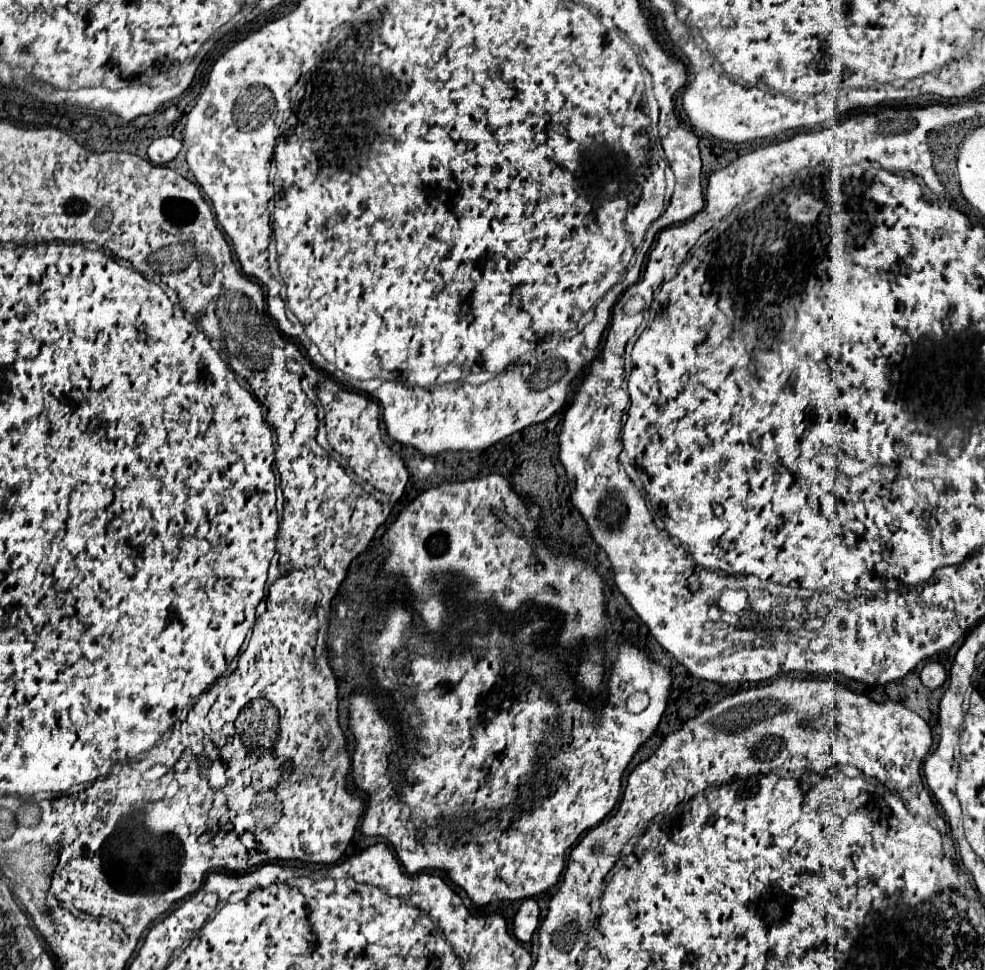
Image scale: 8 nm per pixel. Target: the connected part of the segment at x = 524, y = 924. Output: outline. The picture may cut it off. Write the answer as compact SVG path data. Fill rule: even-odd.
M528 898L522 902L518 914L514 916L514 936L520 942L528 942L534 934L534 930L538 928L540 922L540 908L536 904L536 900Z

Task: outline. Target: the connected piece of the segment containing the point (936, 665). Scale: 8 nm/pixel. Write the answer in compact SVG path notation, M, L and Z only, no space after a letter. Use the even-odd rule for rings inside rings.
M928 662L928 664L922 668L920 678L922 678L924 686L928 686L928 688L938 688L938 686L942 686L944 680L946 680L946 670L944 670L944 666L942 666L940 662Z

